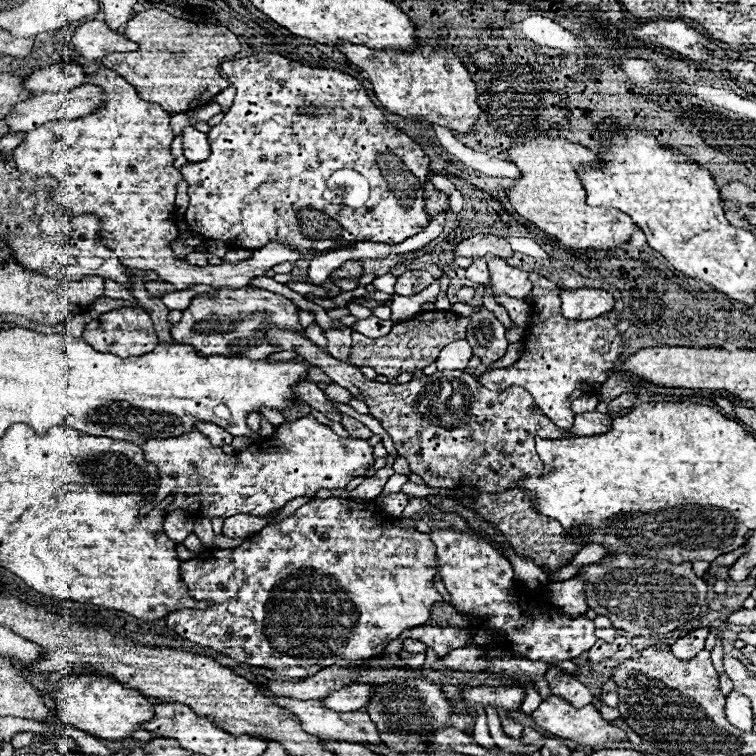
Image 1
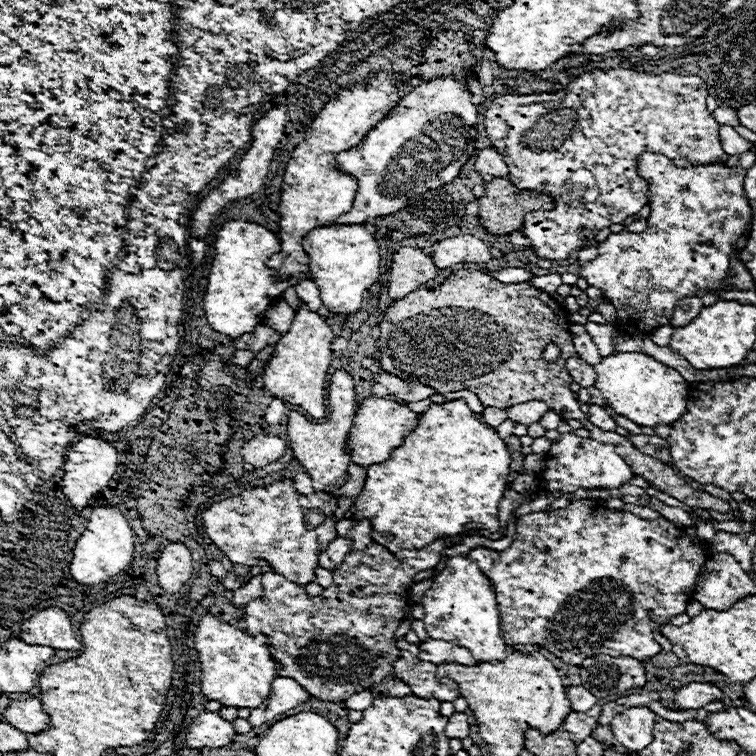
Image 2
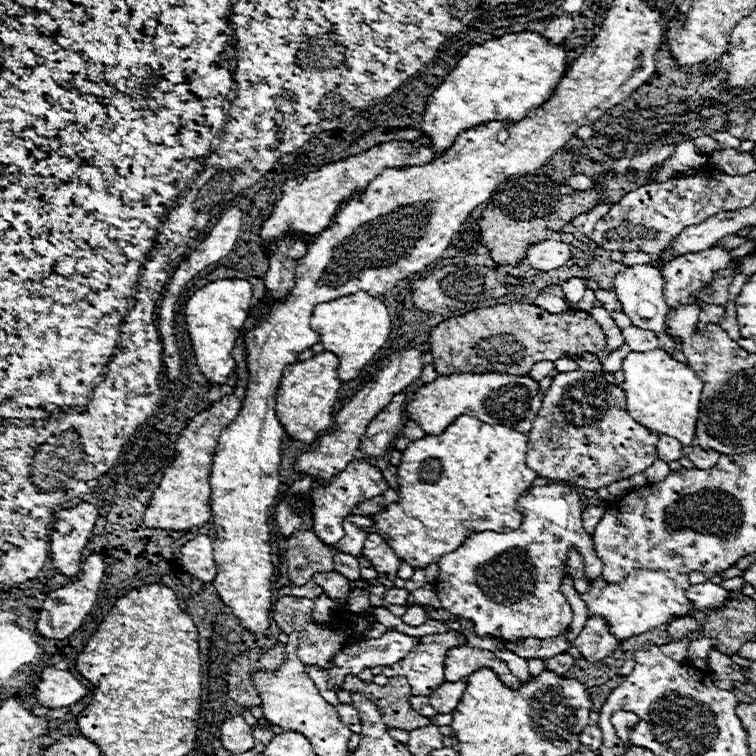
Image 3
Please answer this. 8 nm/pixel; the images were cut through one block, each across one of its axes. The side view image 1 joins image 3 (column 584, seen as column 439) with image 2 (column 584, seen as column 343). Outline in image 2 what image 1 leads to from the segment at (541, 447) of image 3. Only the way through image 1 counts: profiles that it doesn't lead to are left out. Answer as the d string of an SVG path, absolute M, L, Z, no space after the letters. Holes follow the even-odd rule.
M568 358L566 368L568 368L570 376L574 378L574 382L578 382L584 388L590 388L596 382L594 368L590 364L586 364L582 358Z

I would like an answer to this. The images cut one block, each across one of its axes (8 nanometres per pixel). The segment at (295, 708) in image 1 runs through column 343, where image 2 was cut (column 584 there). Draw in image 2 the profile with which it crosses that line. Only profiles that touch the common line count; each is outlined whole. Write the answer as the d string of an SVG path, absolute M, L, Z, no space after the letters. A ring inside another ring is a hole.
M598 704L594 708L590 708L590 712L570 712L566 716L562 728L566 728L570 732L570 738L574 740L574 744L580 744L598 726L600 712L602 712L602 708Z

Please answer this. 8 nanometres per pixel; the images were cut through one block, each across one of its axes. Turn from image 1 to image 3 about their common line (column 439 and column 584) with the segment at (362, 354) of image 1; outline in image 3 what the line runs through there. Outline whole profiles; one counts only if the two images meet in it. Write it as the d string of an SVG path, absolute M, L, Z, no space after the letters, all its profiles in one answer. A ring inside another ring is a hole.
M510 302L510 304L496 304L488 308L476 308L464 316L452 316L444 320L442 324L434 326L430 330L428 338L428 350L432 354L432 366L438 374L486 374L486 372L498 372L498 374L514 374L514 376L528 376L530 368L540 360L558 360L562 356L568 356L572 360L578 360L582 354L598 354L606 346L606 336L602 328L592 320L590 314L582 310L570 310L560 314L550 314L534 304L526 302Z

